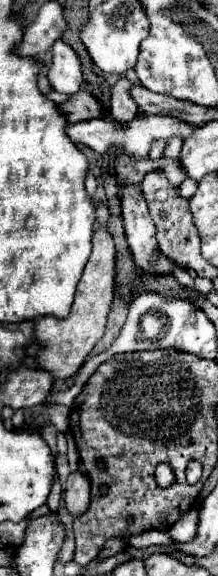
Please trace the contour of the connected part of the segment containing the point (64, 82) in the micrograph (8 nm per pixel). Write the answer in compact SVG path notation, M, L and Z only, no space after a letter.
M61 39L53 45L51 53L53 53L53 61L49 65L47 77L53 85L53 89L59 93L69 93L69 95L77 93L79 85L83 81L81 57L69 43L65 43Z

